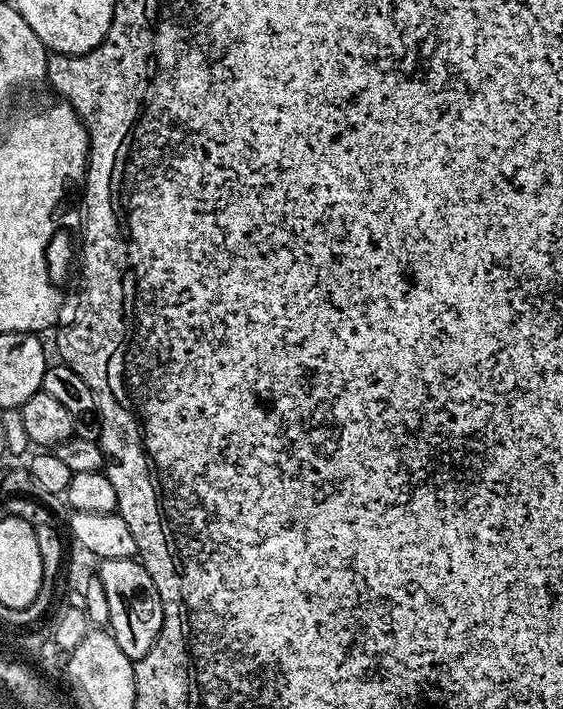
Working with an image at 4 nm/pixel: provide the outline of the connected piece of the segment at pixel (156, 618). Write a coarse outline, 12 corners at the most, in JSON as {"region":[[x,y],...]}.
{"region":[[136,558],[101,560],[107,627],[138,661],[162,630],[158,586]]}

